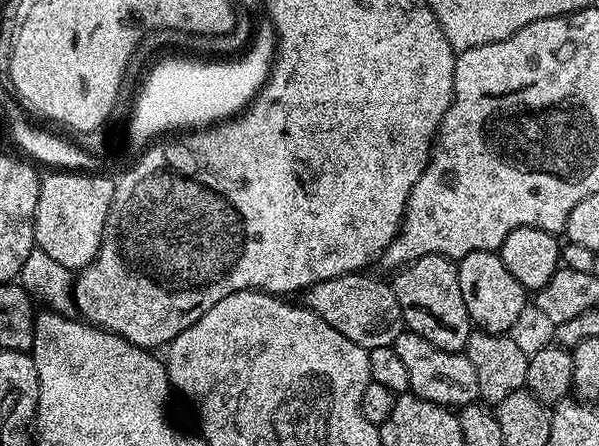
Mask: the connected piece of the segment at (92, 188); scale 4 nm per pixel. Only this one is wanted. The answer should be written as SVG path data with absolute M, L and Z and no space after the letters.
M58 170L45 177L34 215L34 243L69 270L87 268L98 257L108 210L112 206L115 181L99 174Z

